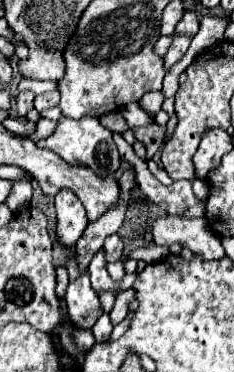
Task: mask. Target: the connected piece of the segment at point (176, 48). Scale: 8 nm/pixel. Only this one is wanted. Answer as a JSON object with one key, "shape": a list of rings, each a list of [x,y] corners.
{"shape":[[[174,36],[174,42],[172,42],[168,54],[164,56],[164,70],[166,70],[166,72],[170,72],[170,68],[172,68],[176,62],[180,62],[180,58],[186,54],[188,46],[190,46],[190,38],[188,38],[188,36]]]}

